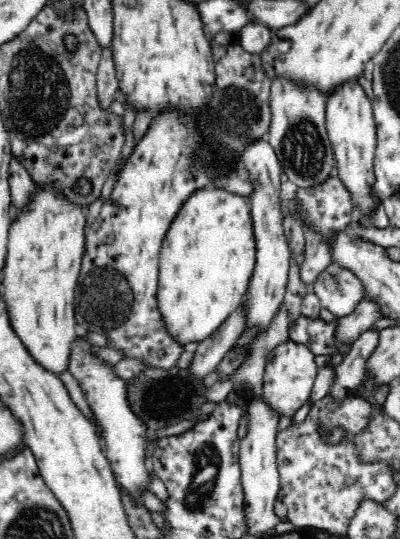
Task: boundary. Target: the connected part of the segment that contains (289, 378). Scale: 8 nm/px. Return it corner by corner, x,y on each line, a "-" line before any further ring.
289,340
277,345
269,353
263,374
263,399
269,406
281,415
292,417
308,401
319,369
314,362
315,353
301,343

